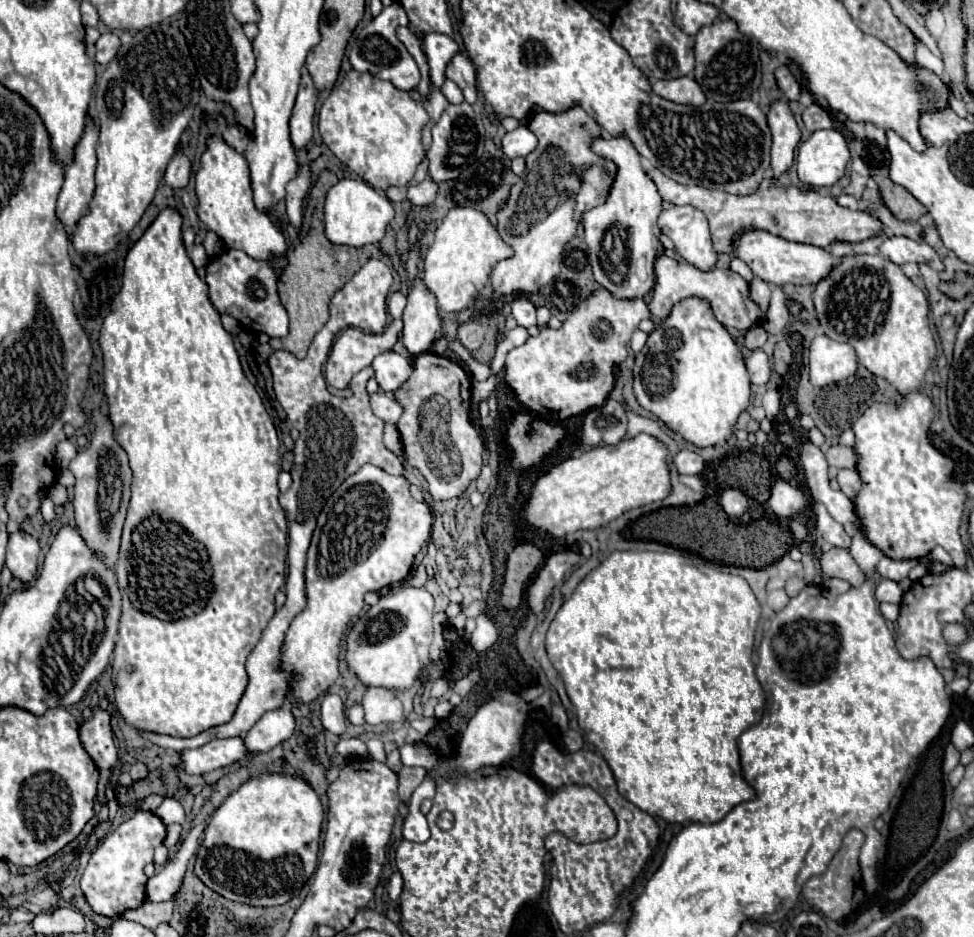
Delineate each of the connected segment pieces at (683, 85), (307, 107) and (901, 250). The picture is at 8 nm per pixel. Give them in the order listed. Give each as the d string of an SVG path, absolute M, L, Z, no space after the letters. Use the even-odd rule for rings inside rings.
M681 76L673 80L653 80L651 86L653 86L653 92L665 100L671 100L677 104L691 104L691 106L705 104L705 94L701 86L697 86L697 80L691 76Z
M303 68L301 86L299 86L299 104L295 104L293 116L291 116L291 122L289 122L289 126L291 126L291 142L293 142L295 148L303 148L313 136L315 104L317 104L315 86L313 86L311 74Z
M891 236L885 238L883 244L879 246L881 256L887 256L895 264L907 264L907 262L917 262L917 264L927 264L933 270L943 270L943 262L939 254L925 242L915 242L905 236Z

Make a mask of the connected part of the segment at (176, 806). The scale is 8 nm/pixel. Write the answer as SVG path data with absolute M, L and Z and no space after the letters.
M163 800L161 806L155 810L155 814L165 822L165 824L183 824L185 820L185 812L183 812L183 806L177 802L177 800Z

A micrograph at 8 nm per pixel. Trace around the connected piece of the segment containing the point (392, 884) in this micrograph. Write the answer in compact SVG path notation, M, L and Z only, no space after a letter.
M395 872L389 880L389 886L387 886L387 892L389 892L389 898L391 900L399 900L399 894L401 894L401 888L403 888L403 880L401 880L401 874Z

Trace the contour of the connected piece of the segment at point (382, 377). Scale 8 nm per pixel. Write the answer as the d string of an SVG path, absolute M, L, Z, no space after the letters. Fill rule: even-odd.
M397 352L379 354L371 366L375 370L375 380L377 380L379 388L385 392L393 392L395 388L399 388L413 370L411 360L407 360L405 356L397 354Z

